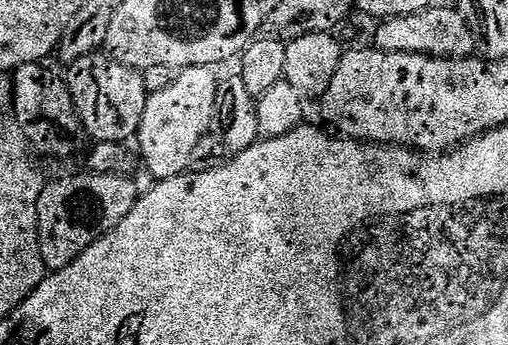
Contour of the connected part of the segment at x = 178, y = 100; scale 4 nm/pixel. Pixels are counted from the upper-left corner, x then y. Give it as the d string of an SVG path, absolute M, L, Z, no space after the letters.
M212 65L187 66L178 73L174 82L163 88L163 92L150 94L135 142L141 145L141 158L146 168L154 174L154 179L176 178L190 169L189 161L201 137L215 122L219 75L213 70L216 69Z

